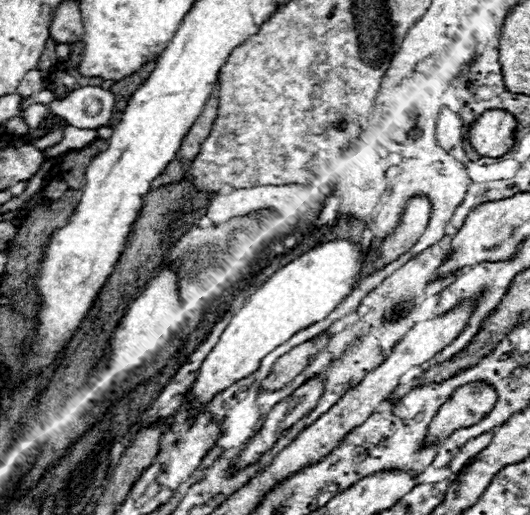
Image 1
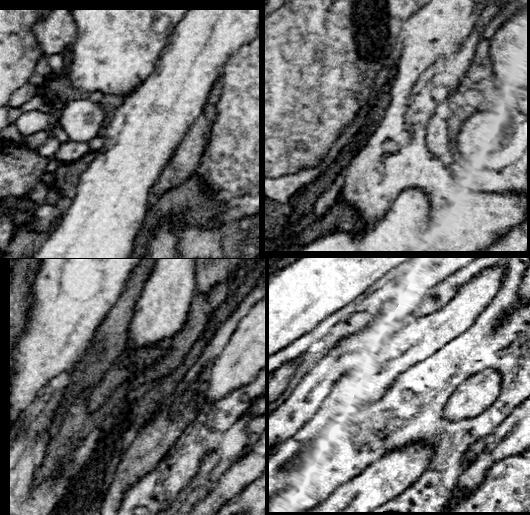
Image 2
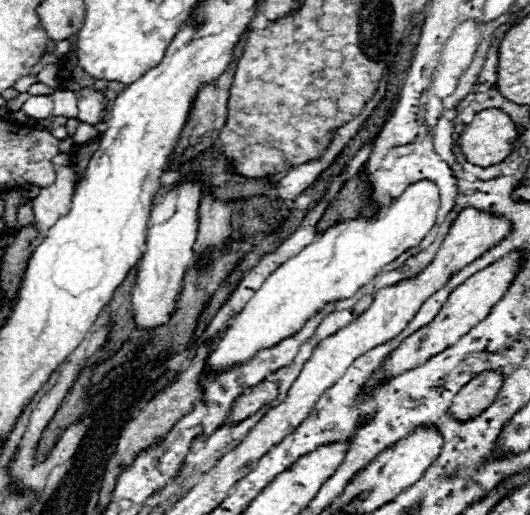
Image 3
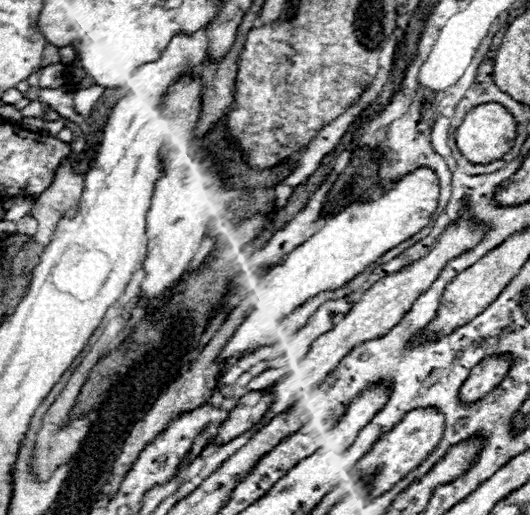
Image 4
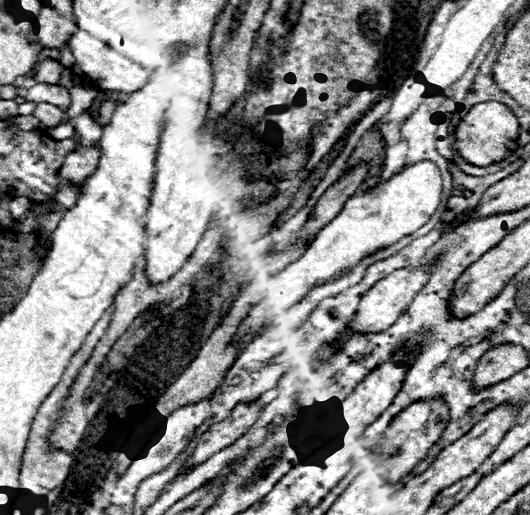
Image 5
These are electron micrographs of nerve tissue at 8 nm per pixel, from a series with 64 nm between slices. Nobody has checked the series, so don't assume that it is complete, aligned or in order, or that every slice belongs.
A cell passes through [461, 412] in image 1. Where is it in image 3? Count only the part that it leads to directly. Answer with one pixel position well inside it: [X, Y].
[471, 402]

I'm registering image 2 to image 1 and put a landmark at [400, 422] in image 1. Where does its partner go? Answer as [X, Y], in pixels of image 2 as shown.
[402, 417]

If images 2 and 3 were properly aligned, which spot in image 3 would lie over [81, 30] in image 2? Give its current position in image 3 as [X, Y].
[91, 15]

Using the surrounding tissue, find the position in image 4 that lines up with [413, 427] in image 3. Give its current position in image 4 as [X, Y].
[410, 422]

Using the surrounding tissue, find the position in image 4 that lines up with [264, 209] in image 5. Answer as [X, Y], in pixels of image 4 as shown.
[264, 208]

